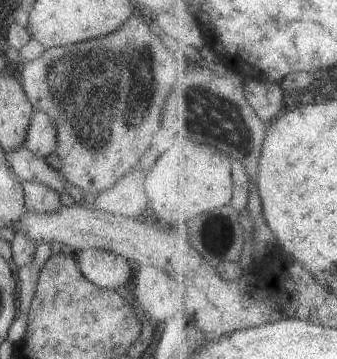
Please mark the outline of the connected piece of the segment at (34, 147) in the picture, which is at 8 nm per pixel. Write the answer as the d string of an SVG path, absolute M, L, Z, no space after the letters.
M34 110L31 116L31 123L27 127L27 135L23 141L23 148L37 157L47 157L55 151L55 121L51 121L43 111Z

